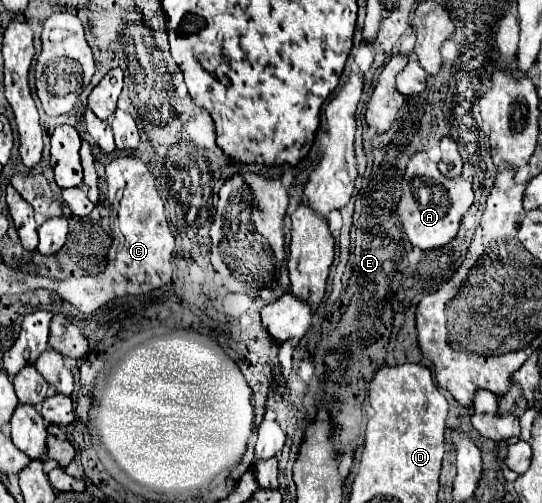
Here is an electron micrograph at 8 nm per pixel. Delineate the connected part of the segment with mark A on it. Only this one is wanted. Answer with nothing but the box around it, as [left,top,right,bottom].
[397,138,473,250]

